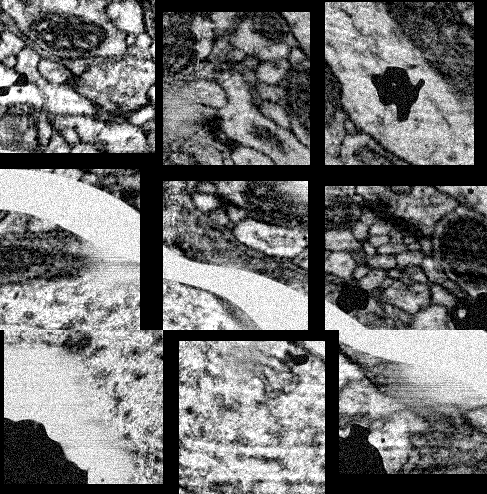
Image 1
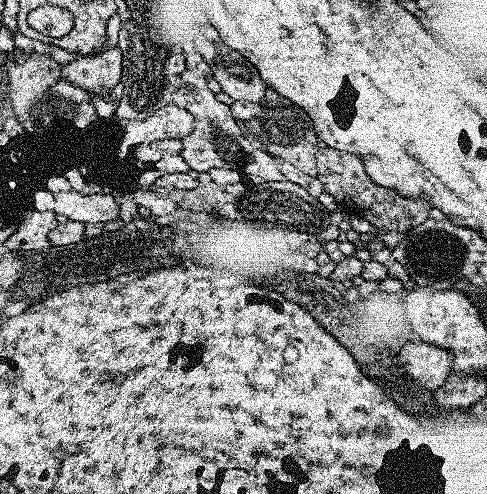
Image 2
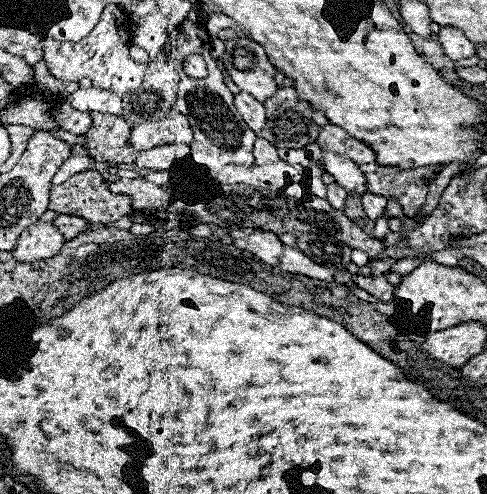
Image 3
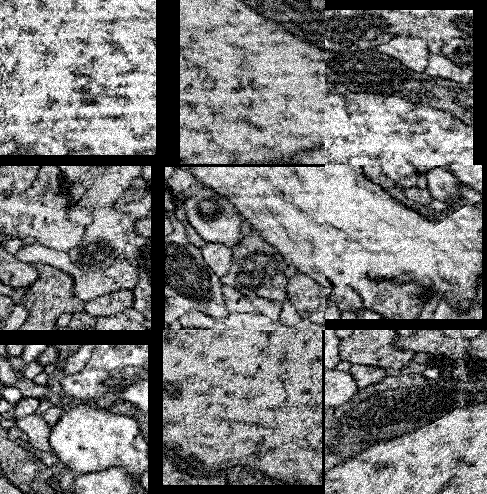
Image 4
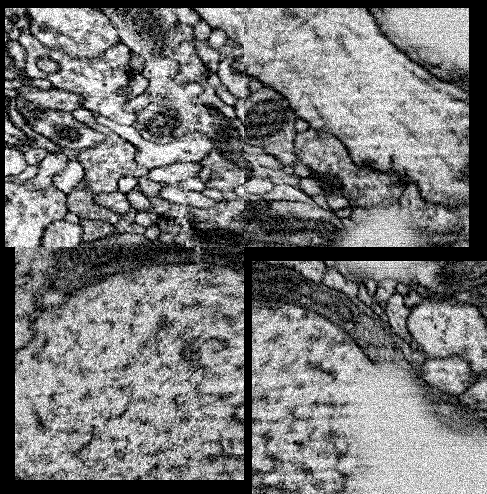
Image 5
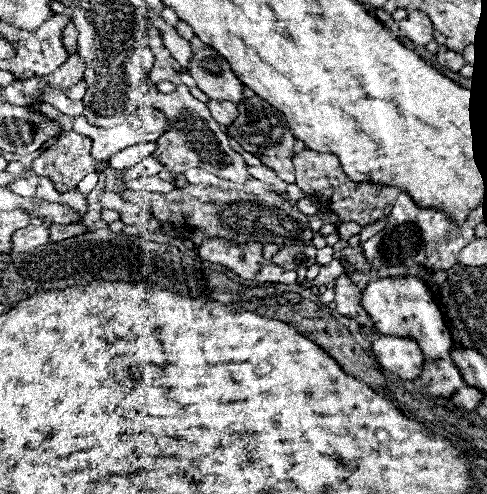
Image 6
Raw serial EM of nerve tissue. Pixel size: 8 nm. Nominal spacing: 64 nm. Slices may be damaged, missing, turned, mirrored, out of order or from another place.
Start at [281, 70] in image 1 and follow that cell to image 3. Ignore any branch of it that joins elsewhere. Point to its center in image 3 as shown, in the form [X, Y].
[254, 113]

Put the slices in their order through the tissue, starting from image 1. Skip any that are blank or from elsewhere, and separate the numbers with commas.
1, 2, 6, 5, 4, 3

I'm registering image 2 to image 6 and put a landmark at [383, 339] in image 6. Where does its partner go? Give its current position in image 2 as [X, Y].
[419, 343]

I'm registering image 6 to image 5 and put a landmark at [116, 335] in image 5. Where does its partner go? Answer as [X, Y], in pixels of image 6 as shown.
[68, 347]

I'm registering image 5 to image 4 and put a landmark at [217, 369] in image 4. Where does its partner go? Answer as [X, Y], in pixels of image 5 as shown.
[90, 409]

